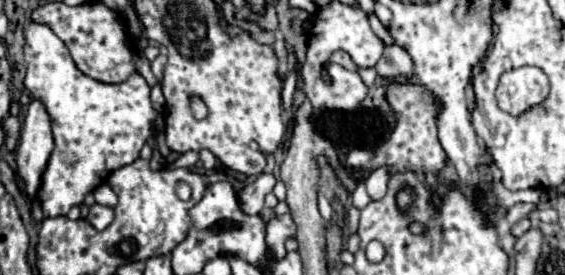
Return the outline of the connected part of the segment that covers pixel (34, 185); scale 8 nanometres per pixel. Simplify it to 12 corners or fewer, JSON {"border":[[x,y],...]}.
{"border":[[32,100],[16,148],[18,176],[44,219],[38,188],[54,150],[44,106]]}

